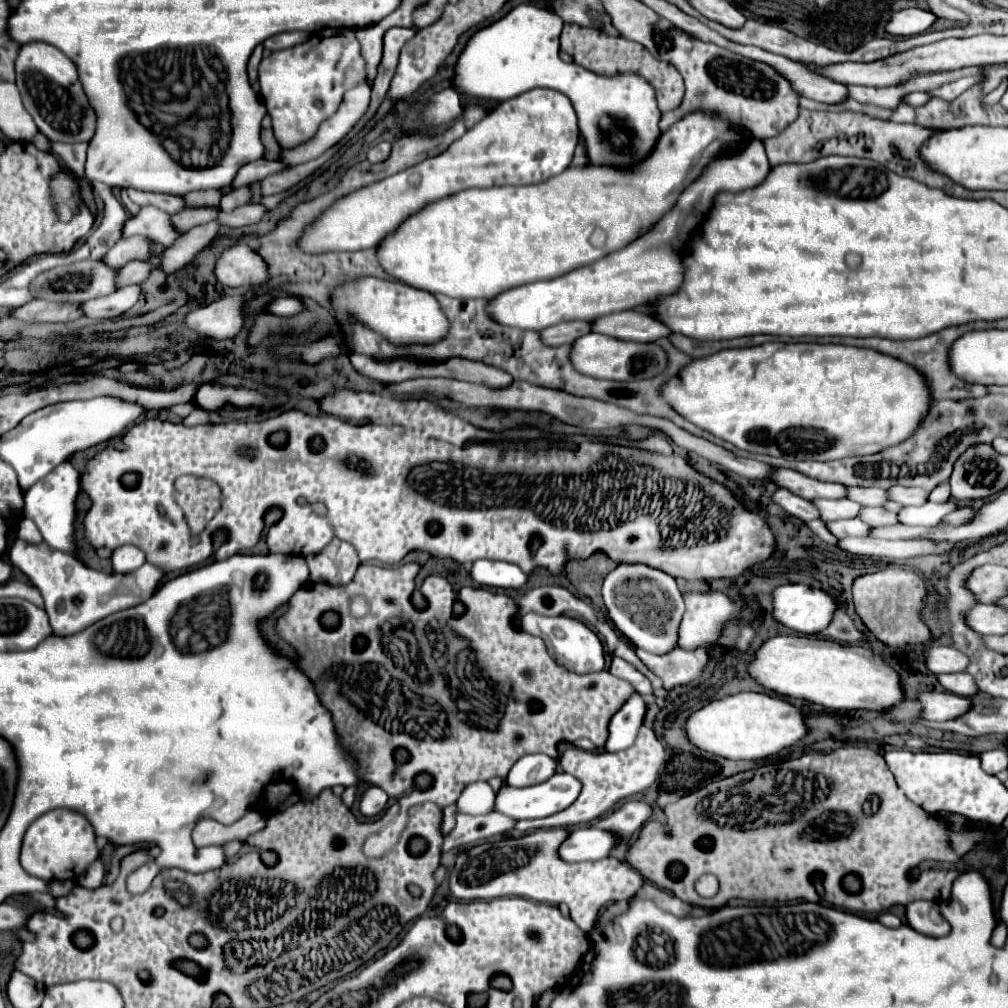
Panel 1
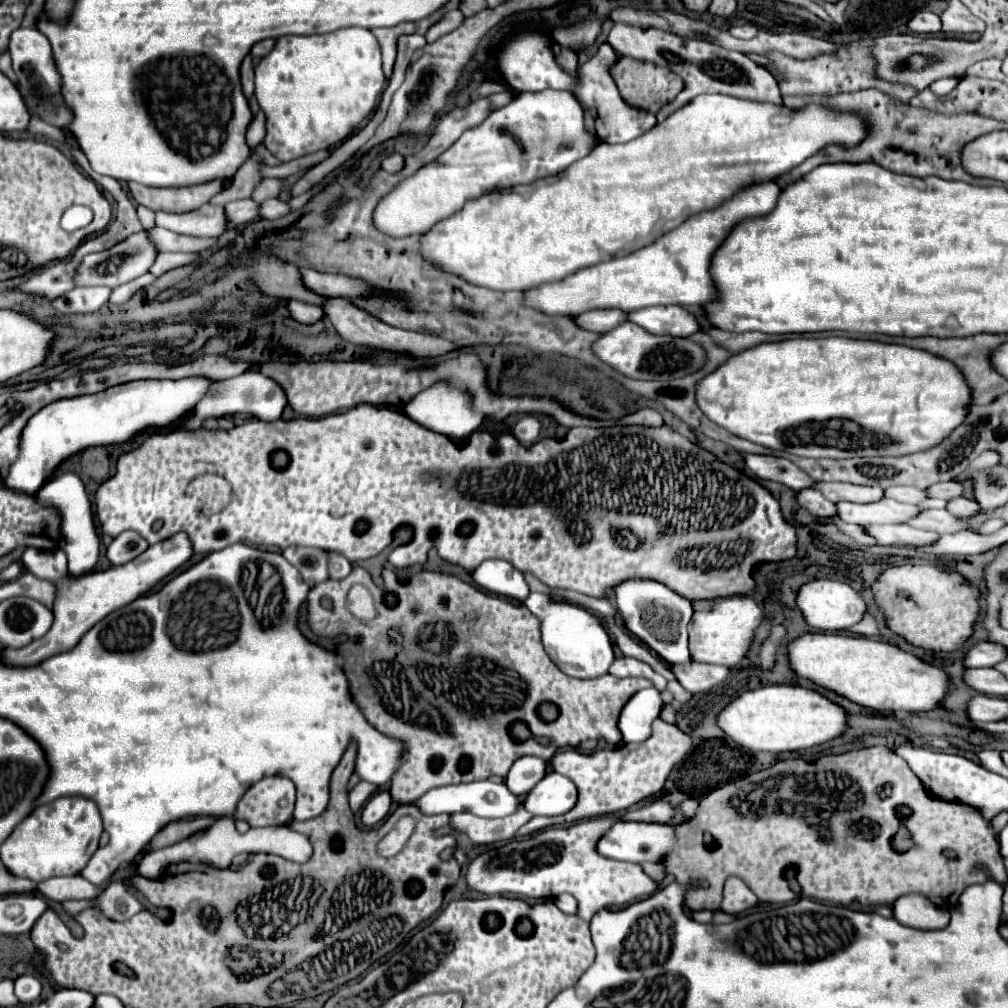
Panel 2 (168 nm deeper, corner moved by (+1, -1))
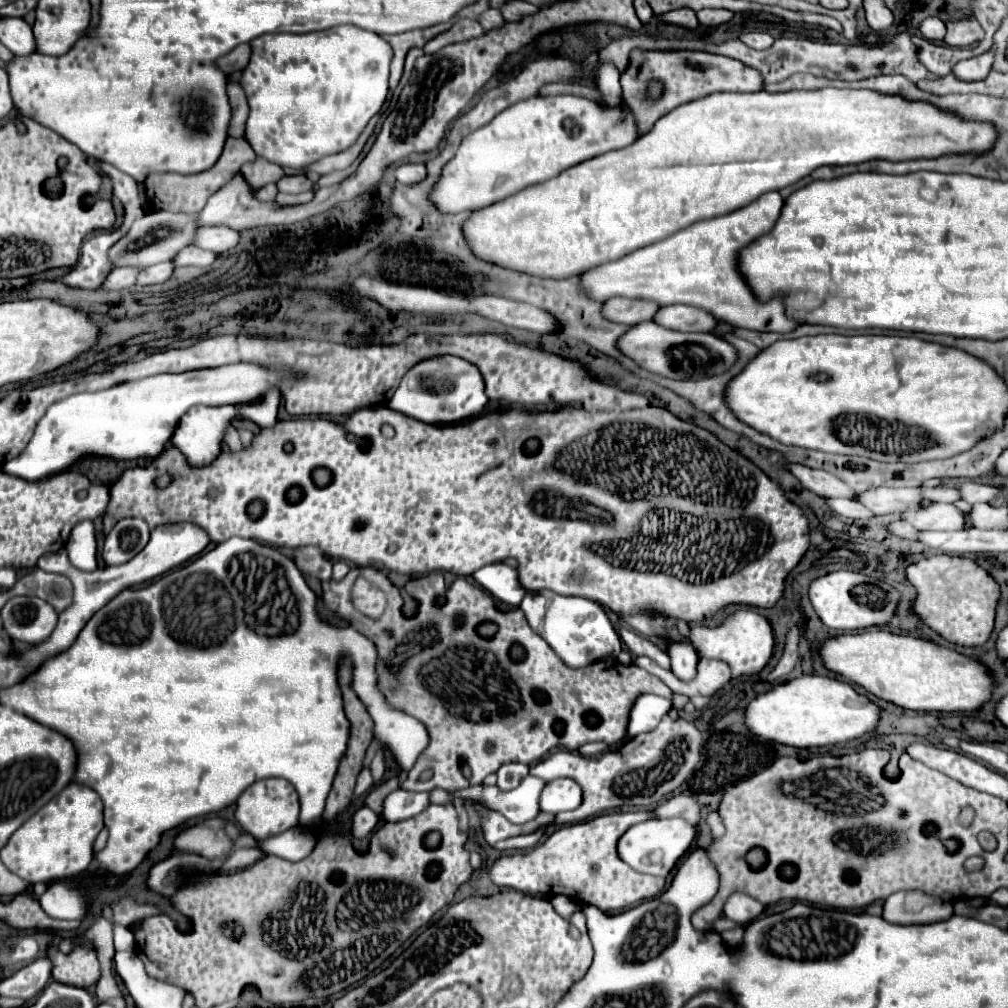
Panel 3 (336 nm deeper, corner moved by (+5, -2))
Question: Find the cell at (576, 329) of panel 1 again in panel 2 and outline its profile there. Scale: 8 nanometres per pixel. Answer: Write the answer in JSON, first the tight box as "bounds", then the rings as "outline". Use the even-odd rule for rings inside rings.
{"bounds":[575,309,627,333],"outline":[[[597,309],[597,311],[581,313],[579,317],[575,317],[575,321],[579,327],[583,327],[587,331],[607,333],[607,331],[615,329],[615,325],[625,323],[627,313],[623,313],[621,309]]]}

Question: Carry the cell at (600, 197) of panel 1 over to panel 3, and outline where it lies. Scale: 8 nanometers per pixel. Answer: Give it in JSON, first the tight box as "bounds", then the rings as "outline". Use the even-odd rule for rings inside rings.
{"bounds":[461,88,995,278],"outline":[[[823,88],[823,90],[791,90],[791,92],[779,92],[779,94],[771,94],[771,92],[753,92],[753,94],[737,94],[737,92],[713,92],[709,96],[697,98],[693,102],[687,102],[675,110],[671,110],[669,114],[661,116],[655,126],[643,134],[641,138],[637,138],[633,144],[613,150],[613,152],[605,152],[601,156],[589,158],[577,166],[571,166],[567,170],[563,170],[559,176],[535,184],[535,186],[527,186],[523,190],[519,190],[517,194],[499,200],[491,206],[485,206],[481,210],[473,210],[471,216],[463,222],[461,232],[463,238],[471,250],[471,254],[487,264],[493,266],[501,266],[513,272],[521,272],[521,274],[529,274],[535,278],[569,278],[575,274],[583,274],[585,270],[591,270],[599,264],[605,262],[613,262],[619,260],[647,244],[659,242],[671,234],[675,234],[677,230],[697,222],[697,220],[705,220],[705,218],[715,218],[721,214],[729,214],[731,210],[743,208],[749,202],[753,202],[755,198],[759,198],[765,192],[771,190],[781,190],[793,182],[797,182],[799,178],[807,176],[811,170],[819,168],[819,166],[835,166],[835,164],[857,164],[863,160],[873,160],[873,158],[881,158],[881,160],[915,160],[915,158],[939,158],[943,154],[963,154],[963,152],[975,152],[981,154],[987,148],[991,148],[995,140],[995,130],[991,124],[981,124],[981,122],[965,122],[961,118],[957,118],[955,114],[949,112],[941,112],[931,104],[919,104],[919,102],[907,102],[899,96],[887,96],[887,94],[879,94],[873,90],[837,90],[837,88]]]}

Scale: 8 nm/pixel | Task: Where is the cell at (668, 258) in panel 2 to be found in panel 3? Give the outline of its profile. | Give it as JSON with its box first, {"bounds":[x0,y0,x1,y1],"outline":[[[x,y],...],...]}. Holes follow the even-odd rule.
{"bounds":[579,192,797,332],"outline":[[[767,192],[739,210],[709,220],[699,220],[661,242],[649,244],[615,262],[607,262],[583,272],[579,290],[583,290],[583,294],[595,302],[607,302],[609,298],[623,296],[631,300],[649,300],[659,306],[687,304],[707,310],[717,320],[725,320],[739,328],[791,332],[797,324],[785,316],[781,298],[759,304],[735,270],[737,252],[773,228],[781,214],[781,206],[781,194]]]}

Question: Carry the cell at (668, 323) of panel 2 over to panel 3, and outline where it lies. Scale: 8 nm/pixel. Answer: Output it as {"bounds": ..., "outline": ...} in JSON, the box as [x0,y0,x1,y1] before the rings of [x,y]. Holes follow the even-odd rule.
{"bounds":[653,304,717,332],"outline":[[[683,304],[659,308],[653,322],[677,332],[711,332],[717,324],[713,314]]]}

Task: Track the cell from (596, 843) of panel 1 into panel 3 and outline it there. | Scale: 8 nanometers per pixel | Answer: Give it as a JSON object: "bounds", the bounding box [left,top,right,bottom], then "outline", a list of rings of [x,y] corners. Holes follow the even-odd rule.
{"bounds":[617,818,697,878],"outline":[[[651,818],[651,820],[645,820],[645,822],[639,822],[639,824],[631,826],[619,838],[617,854],[633,870],[665,878],[669,874],[669,870],[675,866],[675,862],[691,848],[691,844],[695,840],[695,834],[697,834],[695,826],[691,826],[689,822],[685,822],[681,818],[669,818],[669,820]]]}

